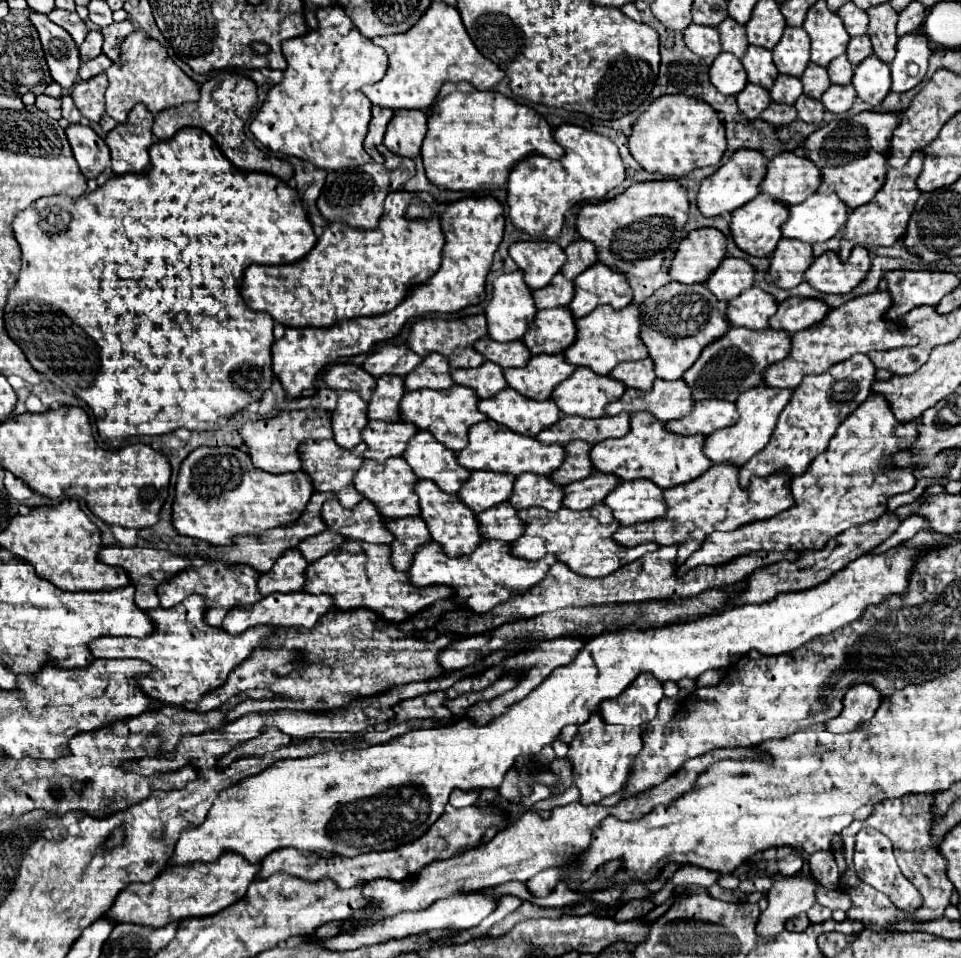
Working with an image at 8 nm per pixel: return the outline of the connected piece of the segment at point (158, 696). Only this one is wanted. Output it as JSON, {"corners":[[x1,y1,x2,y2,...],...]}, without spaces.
{"corners":[[190,595,186,597,186,601,170,609,158,607,154,611,148,611,150,619,156,623,154,635,144,637,142,641,138,641,136,637,106,637,106,659,134,657,150,663,154,671,140,677,140,687,148,697,160,703,198,703,206,693,224,685,228,673,242,661,246,661,254,649,266,645,266,641,274,635,274,629,270,629,268,625,252,627,240,635,230,635,222,627,206,625,204,605,204,597]]}

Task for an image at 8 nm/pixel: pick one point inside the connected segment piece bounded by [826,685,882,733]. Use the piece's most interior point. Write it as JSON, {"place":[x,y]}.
{"place":[861,701]}

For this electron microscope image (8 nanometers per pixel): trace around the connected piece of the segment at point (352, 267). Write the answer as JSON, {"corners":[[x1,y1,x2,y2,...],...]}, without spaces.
{"corners":[[394,191,384,201,384,215,376,229,354,229,342,223,328,223,314,249,290,265,250,265,244,271,242,297,254,311,266,311,284,327,332,327,344,319,374,317,392,311,416,285,432,277,442,263,446,239,440,227,440,215,430,193]]}

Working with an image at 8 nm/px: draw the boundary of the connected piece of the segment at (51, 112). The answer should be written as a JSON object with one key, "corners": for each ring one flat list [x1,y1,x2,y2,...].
{"corners":[[40,95,40,97,36,97,36,107,40,111,44,111,52,119,60,119,60,99,54,99,54,97,48,97,48,95]]}

